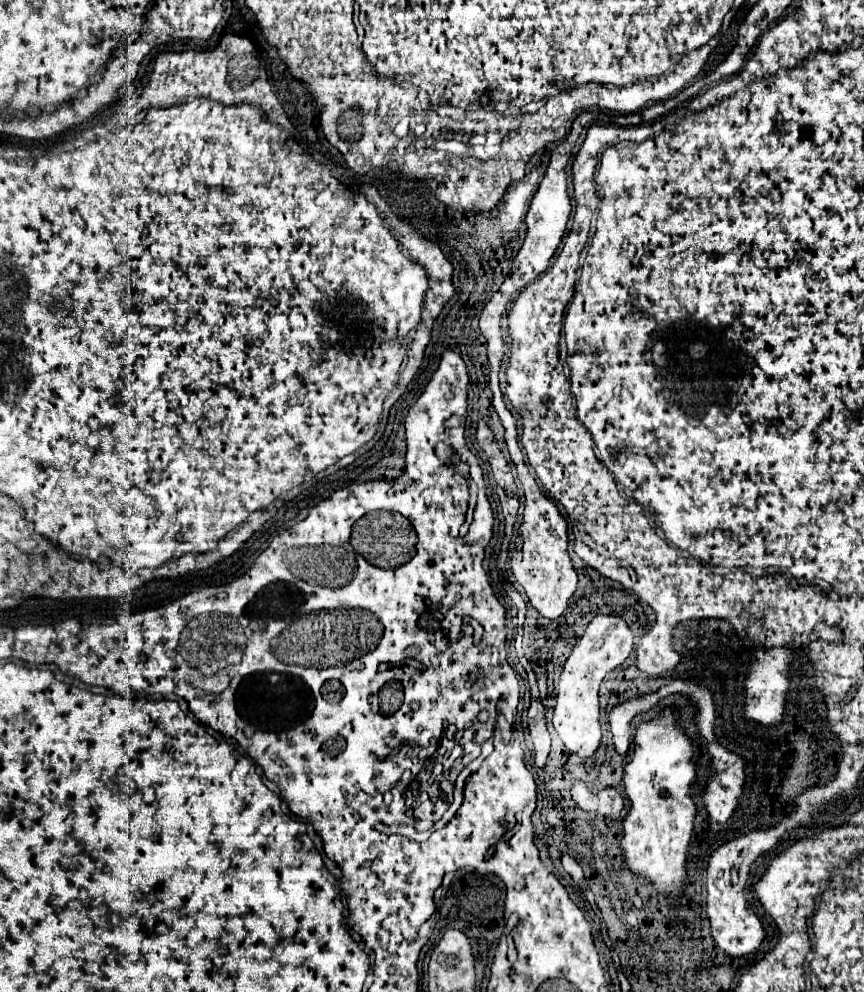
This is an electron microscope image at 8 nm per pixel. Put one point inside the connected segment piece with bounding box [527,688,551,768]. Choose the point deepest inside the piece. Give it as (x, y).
(539, 735)

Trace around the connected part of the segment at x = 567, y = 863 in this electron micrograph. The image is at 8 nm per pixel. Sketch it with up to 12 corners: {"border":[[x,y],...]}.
{"border":[[563,854],[565,872],[577,882],[583,880],[583,870],[571,856]]}

